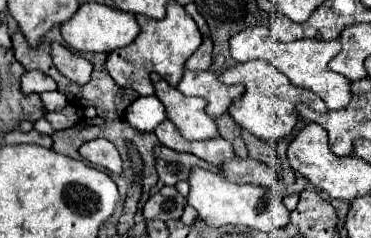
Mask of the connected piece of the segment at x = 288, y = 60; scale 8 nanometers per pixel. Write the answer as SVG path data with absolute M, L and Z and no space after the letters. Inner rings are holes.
M254 26L246 28L230 38L230 54L236 62L250 62L250 60L266 60L268 64L276 66L284 72L292 84L300 88L308 88L316 92L328 106L328 110L342 110L350 102L350 84L342 74L336 74L328 68L328 62L342 50L340 42L318 42L318 40L296 40L284 44L272 36L268 26Z

